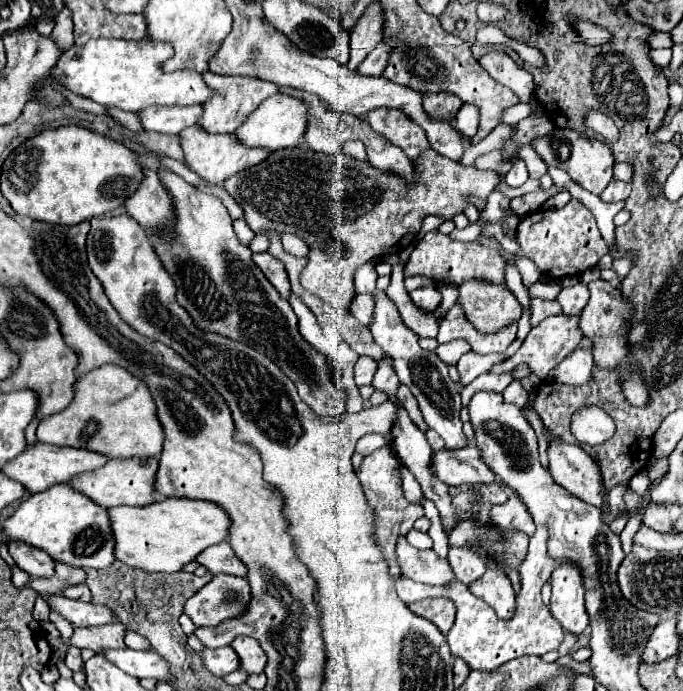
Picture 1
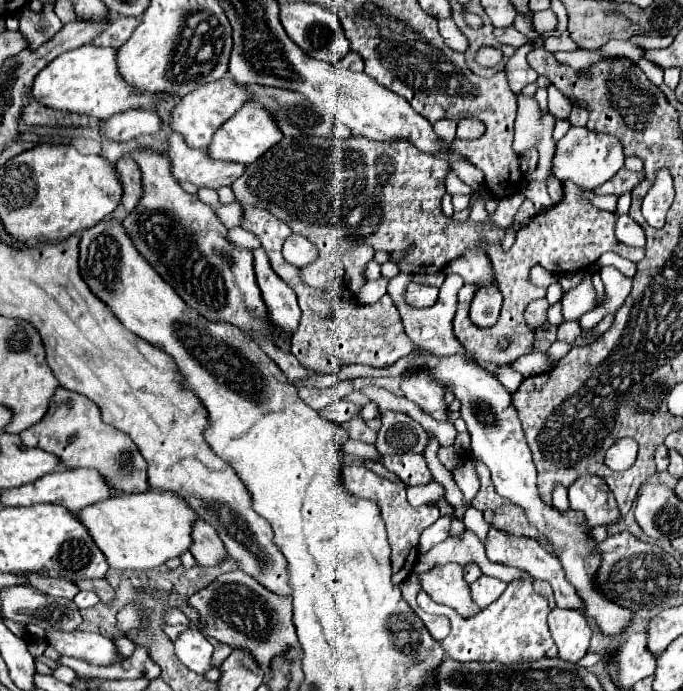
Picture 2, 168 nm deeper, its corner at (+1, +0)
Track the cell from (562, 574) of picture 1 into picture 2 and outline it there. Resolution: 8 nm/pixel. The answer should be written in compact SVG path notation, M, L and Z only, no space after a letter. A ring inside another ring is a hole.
M552 609L548 617L548 627L558 647L558 657L570 663L578 663L590 645L592 629L586 617L572 609Z

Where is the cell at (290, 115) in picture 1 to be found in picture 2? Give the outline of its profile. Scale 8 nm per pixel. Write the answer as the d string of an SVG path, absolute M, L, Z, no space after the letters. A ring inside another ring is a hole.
M244 103L242 109L238 109L212 137L210 145L206 147L206 153L210 159L216 161L232 161L232 163L244 163L250 165L254 163L262 153L266 153L270 147L274 147L278 141L282 141L282 133L278 125L274 125L274 119L266 109L254 105L254 103Z

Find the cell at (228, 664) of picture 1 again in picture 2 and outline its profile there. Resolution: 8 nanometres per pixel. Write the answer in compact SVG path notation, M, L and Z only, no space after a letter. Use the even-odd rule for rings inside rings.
M194 629L182 631L174 639L176 657L182 665L186 665L194 673L206 673L210 669L210 657L214 647L202 633L194 633Z

